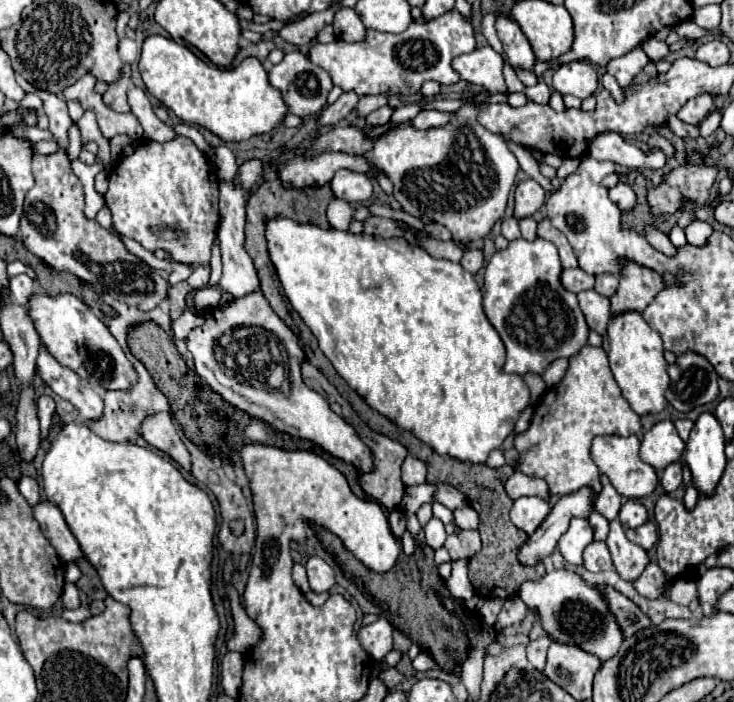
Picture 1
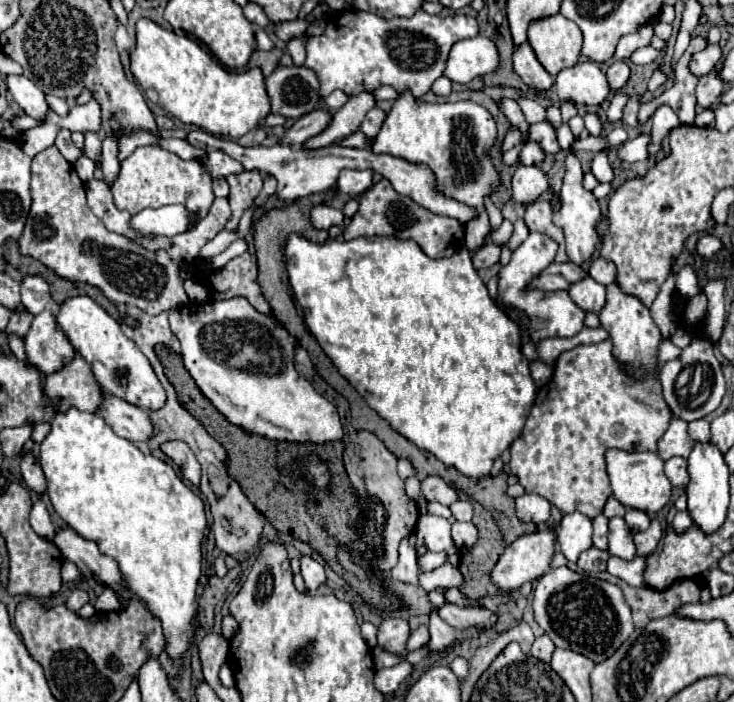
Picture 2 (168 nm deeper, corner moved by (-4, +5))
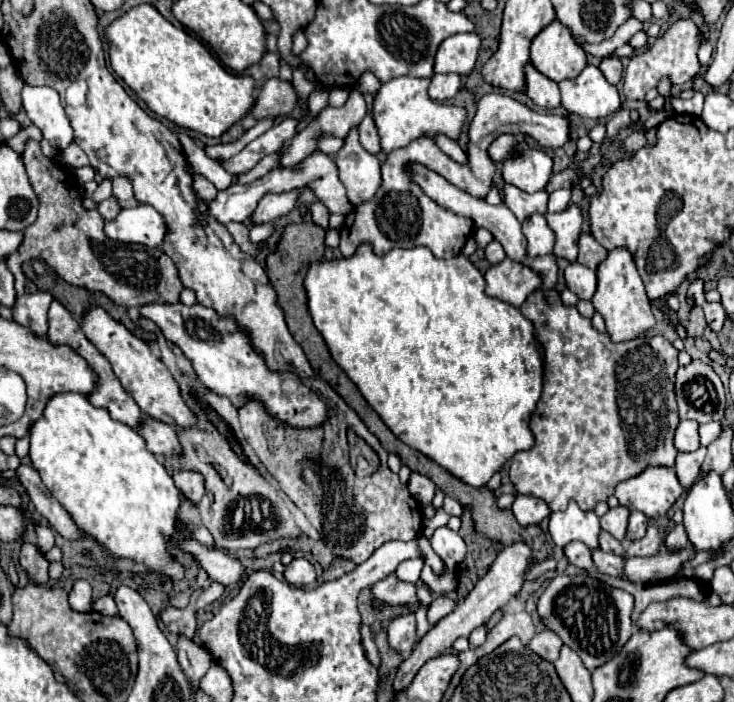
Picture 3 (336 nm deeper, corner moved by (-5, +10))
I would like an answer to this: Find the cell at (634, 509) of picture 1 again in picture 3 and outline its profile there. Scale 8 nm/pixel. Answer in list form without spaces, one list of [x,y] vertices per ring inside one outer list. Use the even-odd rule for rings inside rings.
[[[634,510],[632,514],[630,514],[630,520],[628,520],[628,530],[626,530],[626,540],[640,540],[644,534],[646,534],[646,528],[648,528],[648,518],[642,514],[642,512],[638,512],[638,510]]]

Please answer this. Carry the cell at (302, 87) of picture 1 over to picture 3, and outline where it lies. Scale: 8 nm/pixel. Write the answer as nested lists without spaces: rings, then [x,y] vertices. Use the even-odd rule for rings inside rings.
[[[272,78],[264,84],[250,114],[256,120],[262,120],[266,116],[286,118],[296,106],[298,106],[298,96],[296,96],[292,84],[284,82],[280,78]]]

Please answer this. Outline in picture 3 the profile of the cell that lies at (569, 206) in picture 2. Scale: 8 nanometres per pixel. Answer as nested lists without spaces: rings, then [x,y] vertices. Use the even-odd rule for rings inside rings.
[[[570,206],[568,210],[558,214],[546,214],[546,220],[556,236],[554,254],[558,258],[574,262],[578,256],[578,236],[582,232],[582,214],[578,206]]]

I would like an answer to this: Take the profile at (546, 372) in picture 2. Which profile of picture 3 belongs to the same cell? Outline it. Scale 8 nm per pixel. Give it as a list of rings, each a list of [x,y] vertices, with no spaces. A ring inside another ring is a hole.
[[[504,184],[504,204],[510,208],[510,212],[522,222],[528,216],[532,216],[534,212],[546,214],[546,204],[548,204],[548,194],[544,190],[536,192],[536,194],[526,194],[522,190],[518,190],[516,186]]]

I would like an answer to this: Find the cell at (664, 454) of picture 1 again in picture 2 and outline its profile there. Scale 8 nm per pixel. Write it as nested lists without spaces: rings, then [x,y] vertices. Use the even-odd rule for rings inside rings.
[[[673,417],[665,435],[657,443],[657,455],[663,461],[669,461],[671,457],[687,457],[693,451],[695,441],[687,435],[687,421]]]

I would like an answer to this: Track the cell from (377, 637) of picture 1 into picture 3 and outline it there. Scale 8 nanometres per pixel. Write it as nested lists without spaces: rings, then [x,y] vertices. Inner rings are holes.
[[[402,614],[398,618],[394,618],[388,626],[388,642],[390,646],[402,654],[402,658],[406,658],[414,644],[416,644],[416,618],[414,614]]]

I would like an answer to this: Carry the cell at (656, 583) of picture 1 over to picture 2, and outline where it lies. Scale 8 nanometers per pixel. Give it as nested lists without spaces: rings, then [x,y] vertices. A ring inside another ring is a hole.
[[[611,557],[607,563],[607,571],[631,587],[641,587],[645,583],[645,557],[635,557],[633,561],[623,561],[619,557]]]

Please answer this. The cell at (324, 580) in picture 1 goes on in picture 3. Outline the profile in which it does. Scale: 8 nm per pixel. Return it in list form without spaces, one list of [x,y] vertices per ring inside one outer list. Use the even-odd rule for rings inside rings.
[[[294,558],[284,570],[284,580],[290,586],[300,586],[300,588],[308,586],[308,584],[314,584],[316,582],[314,566],[304,558]]]

